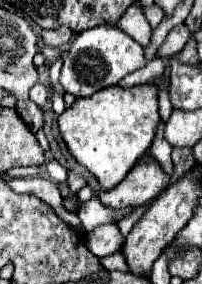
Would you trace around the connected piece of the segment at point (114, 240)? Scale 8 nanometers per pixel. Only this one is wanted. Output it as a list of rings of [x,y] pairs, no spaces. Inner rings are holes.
[[[99,225],[97,229],[85,235],[85,245],[95,257],[105,257],[121,249],[123,237],[117,225]]]

